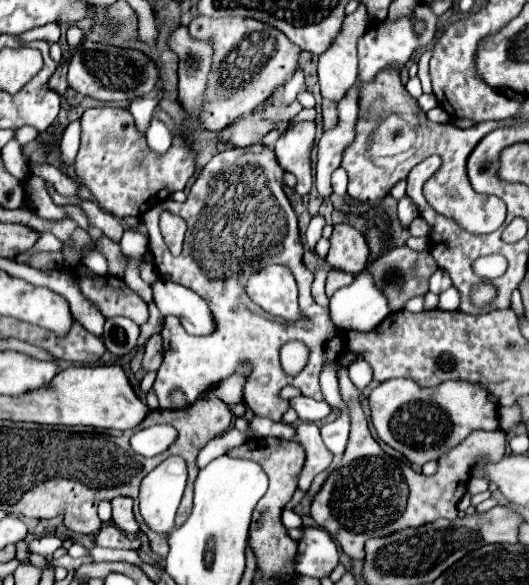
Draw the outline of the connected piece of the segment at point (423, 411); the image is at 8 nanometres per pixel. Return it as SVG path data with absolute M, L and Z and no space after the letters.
M406 378L386 380L368 396L372 424L382 442L398 450L410 464L424 466L428 460L440 460L456 448L474 430L498 430L498 404L490 400L482 386L472 382L448 380L434 388L420 388Z

